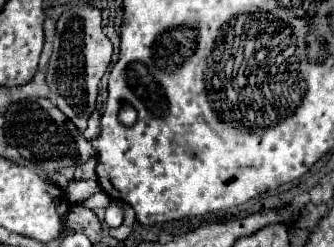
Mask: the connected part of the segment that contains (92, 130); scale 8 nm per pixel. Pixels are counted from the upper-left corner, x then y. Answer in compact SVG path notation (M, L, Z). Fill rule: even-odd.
M98 111L92 113L92 117L90 117L90 121L88 121L88 127L86 127L84 135L88 135L88 139L100 137L100 113L98 113Z

